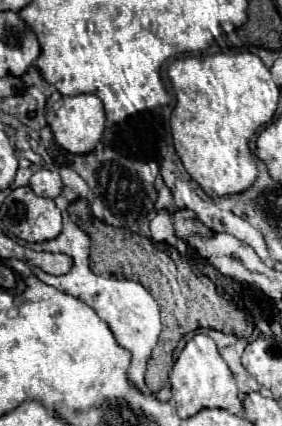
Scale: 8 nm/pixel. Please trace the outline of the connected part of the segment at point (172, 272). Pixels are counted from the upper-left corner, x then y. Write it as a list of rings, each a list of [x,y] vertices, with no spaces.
[[[78,198],[72,202],[72,218],[80,228],[84,228],[92,236],[92,254],[90,254],[90,268],[98,274],[120,270],[124,278],[138,280],[146,290],[150,290],[158,304],[160,304],[160,316],[162,331],[156,348],[152,350],[148,370],[146,370],[146,386],[150,392],[158,392],[166,382],[170,368],[174,366],[172,354],[176,350],[176,344],[182,338],[195,331],[197,328],[210,328],[220,330],[224,334],[234,334],[238,338],[248,338],[254,330],[254,320],[244,314],[242,310],[234,308],[224,296],[216,292],[216,286],[208,276],[204,276],[192,262],[183,257],[174,247],[166,243],[156,243],[130,230],[124,228],[112,228],[100,220],[96,220],[90,212],[90,206],[86,200]]]

